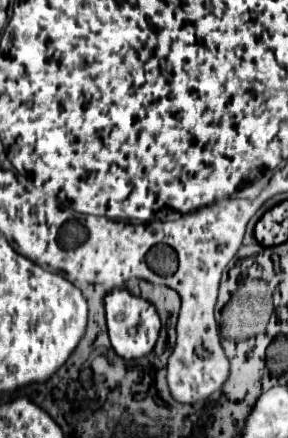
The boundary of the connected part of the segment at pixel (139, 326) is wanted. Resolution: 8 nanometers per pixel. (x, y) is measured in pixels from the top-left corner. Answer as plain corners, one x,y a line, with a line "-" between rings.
112,291
106,297
106,321
108,321
108,333
110,333
110,341
114,351
122,357
122,359
140,359
146,357
152,349
154,343
160,335
160,317
156,313
156,309
140,297
130,295
128,291

